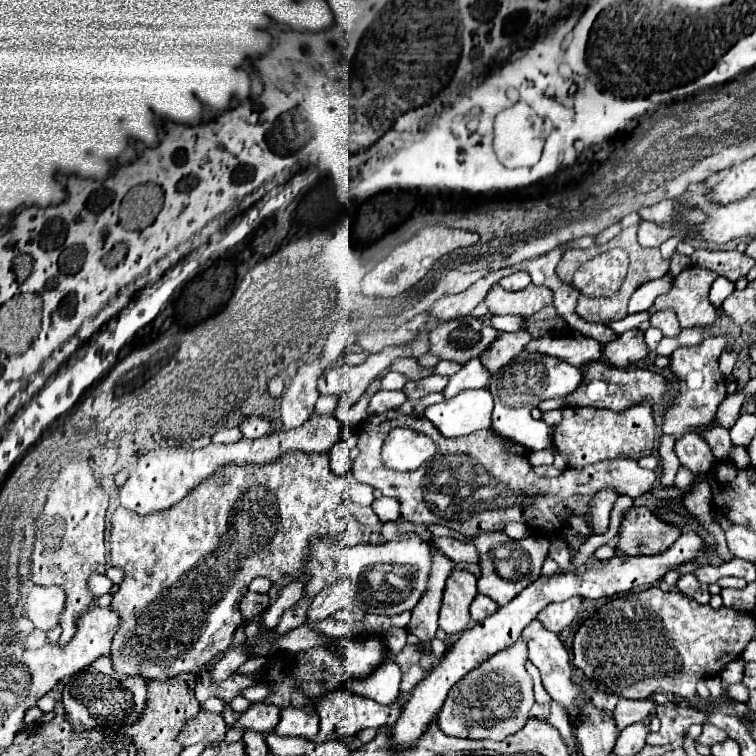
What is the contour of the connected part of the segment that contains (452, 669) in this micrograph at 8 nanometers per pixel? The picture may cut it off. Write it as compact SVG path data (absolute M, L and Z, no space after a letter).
M688 531L688 533L682 533L680 539L670 549L666 549L666 553L660 553L660 555L654 555L654 557L646 557L646 555L642 555L642 557L624 557L624 559L622 557L614 557L610 561L588 559L588 563L584 563L582 567L576 567L576 571L570 571L566 575L552 575L552 577L536 579L518 597L514 597L510 603L502 605L494 615L486 617L486 621L476 623L472 629L466 629L450 645L448 653L440 661L440 665L436 665L432 671L428 671L424 681L418 683L412 689L408 701L402 707L400 719L394 723L394 727L390 727L390 739L392 739L394 751L396 753L404 753L404 751L412 749L418 743L418 737L420 739L424 737L424 733L430 727L432 719L436 719L436 713L442 709L446 693L450 691L450 687L454 683L458 683L466 673L470 673L472 669L476 669L478 665L488 661L492 655L496 655L498 651L510 647L514 641L518 641L520 633L524 631L524 627L548 603L552 603L552 601L566 601L572 595L580 595L580 597L588 597L588 599L600 599L600 597L612 597L616 593L626 593L630 589L636 591L636 589L652 587L670 569L676 569L678 565L696 559L700 553L704 553L704 549L706 549L704 539L696 531Z

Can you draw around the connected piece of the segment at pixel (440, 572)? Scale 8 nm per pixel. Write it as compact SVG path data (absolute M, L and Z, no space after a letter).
M432 549L432 555L434 555L434 565L430 571L428 589L422 595L422 599L418 601L418 605L412 609L412 619L406 627L406 631L416 635L422 643L430 643L436 637L438 611L440 611L440 603L442 603L444 583L454 565L454 563L450 563L450 559L446 559L442 553L436 553L434 549Z

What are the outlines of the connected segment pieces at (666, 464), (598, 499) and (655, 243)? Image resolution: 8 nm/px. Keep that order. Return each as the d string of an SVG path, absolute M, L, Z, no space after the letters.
M662 435L662 441L660 441L660 461L662 461L660 483L664 487L672 487L676 471L680 467L680 461L678 461L678 457L674 453L674 437L670 437L670 435Z
M602 489L590 499L590 515L592 515L592 533L604 535L610 527L610 511L614 507L614 501L618 499L618 493L614 489Z
M640 221L640 229L638 229L638 239L640 243L644 243L644 247L660 247L666 239L670 237L686 237L688 231L684 229L666 229L666 227L660 227L656 223L650 223L650 221Z

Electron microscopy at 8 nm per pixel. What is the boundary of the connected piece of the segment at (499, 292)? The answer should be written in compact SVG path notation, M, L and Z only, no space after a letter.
M494 285L484 303L488 305L490 313L494 313L492 309L496 309L500 315L512 313L512 315L522 315L522 317L530 317L534 313L538 313L542 307L550 305L554 299L554 291L548 287L536 287L536 285L528 285L522 291L510 293L506 289L502 289L500 285Z

